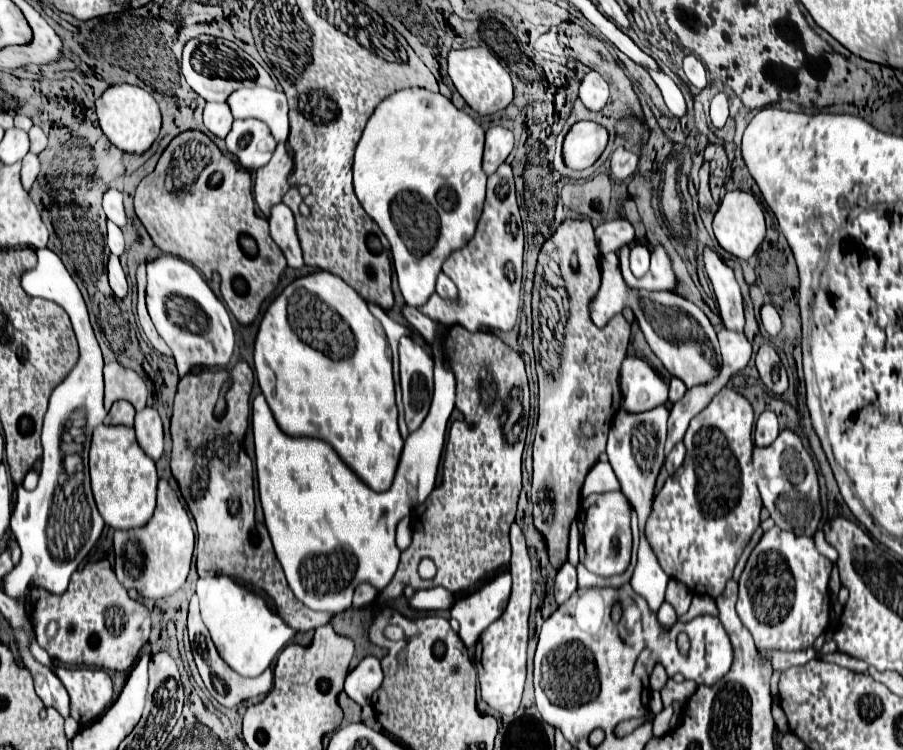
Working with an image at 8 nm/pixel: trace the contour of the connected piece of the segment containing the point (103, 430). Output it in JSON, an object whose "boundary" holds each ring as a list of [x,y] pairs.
{"boundary":[[[97,426],[89,448],[91,490],[97,510],[107,526],[115,530],[141,528],[149,522],[156,508],[159,477],[156,465],[137,444],[135,432],[129,426]]]}

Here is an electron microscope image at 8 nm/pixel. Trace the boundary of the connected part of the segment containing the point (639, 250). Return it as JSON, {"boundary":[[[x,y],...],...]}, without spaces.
{"boundary":[[[635,244],[631,248],[631,272],[635,278],[645,276],[649,270],[649,248]]]}

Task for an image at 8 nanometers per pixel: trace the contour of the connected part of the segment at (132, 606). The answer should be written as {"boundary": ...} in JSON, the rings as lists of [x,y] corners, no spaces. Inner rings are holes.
{"boundary":[[[107,560],[87,564],[81,572],[75,572],[69,590],[61,598],[53,598],[53,594],[45,594],[45,590],[31,590],[27,600],[39,646],[61,666],[93,666],[123,672],[135,664],[141,646],[149,640],[149,610],[127,596],[127,590],[117,582]],[[51,620],[59,624],[59,632],[53,640],[45,636],[45,626]]]}

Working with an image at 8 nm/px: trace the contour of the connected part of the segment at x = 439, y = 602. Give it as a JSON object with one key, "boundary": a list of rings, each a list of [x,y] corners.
{"boundary":[[[431,588],[431,590],[417,590],[417,594],[411,600],[411,606],[419,611],[437,611],[449,608],[453,604],[455,596],[445,588]]]}

